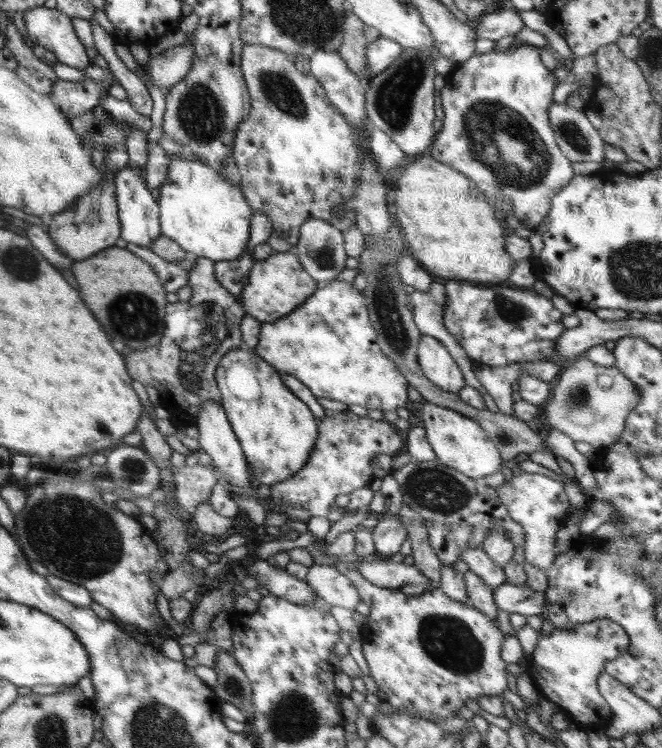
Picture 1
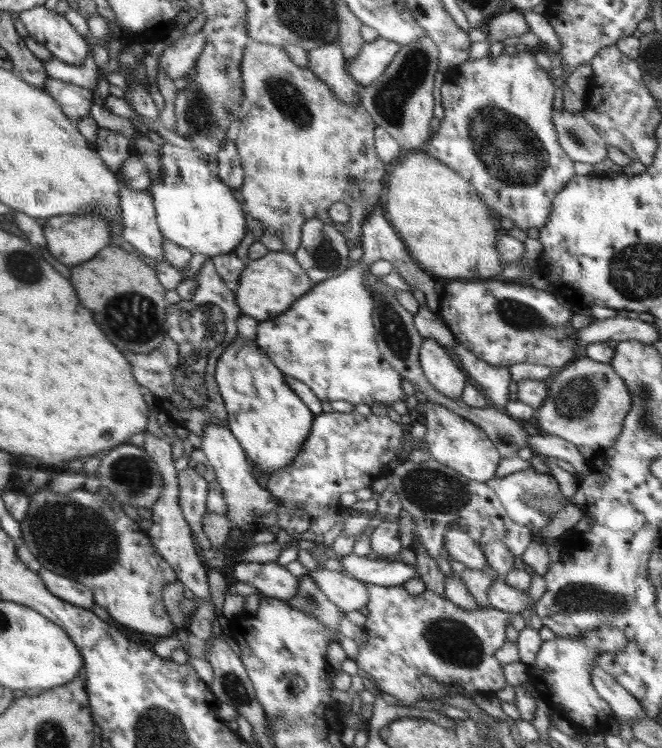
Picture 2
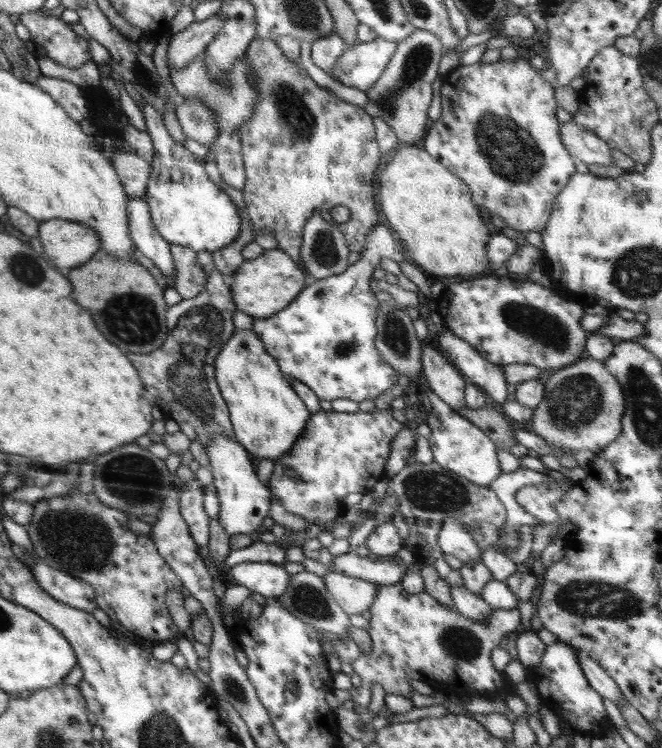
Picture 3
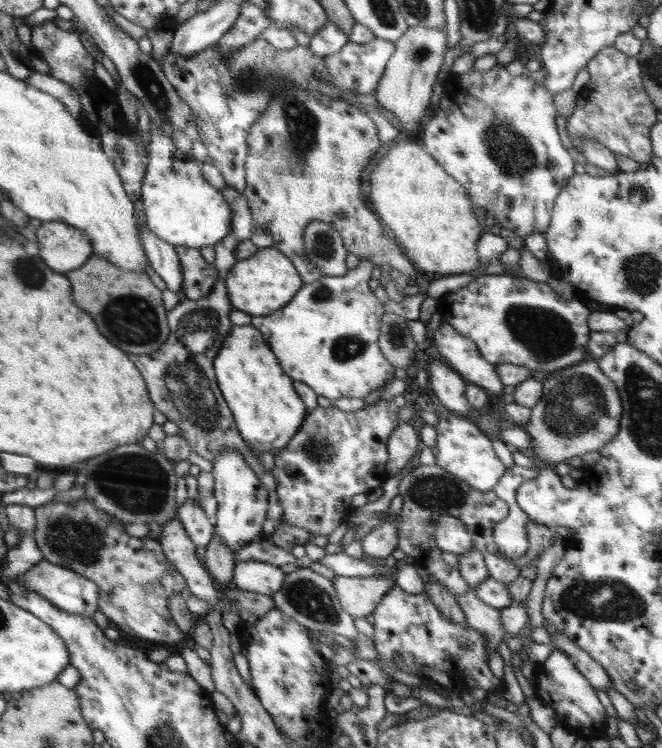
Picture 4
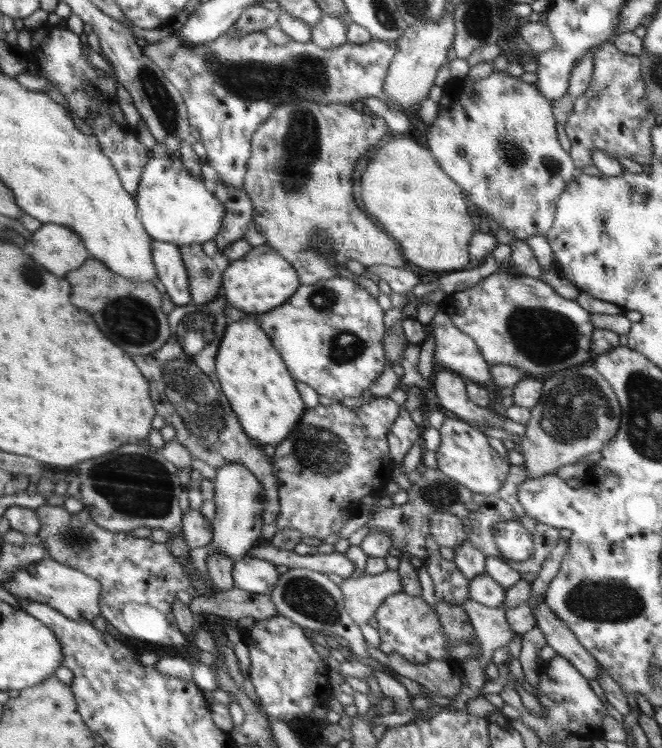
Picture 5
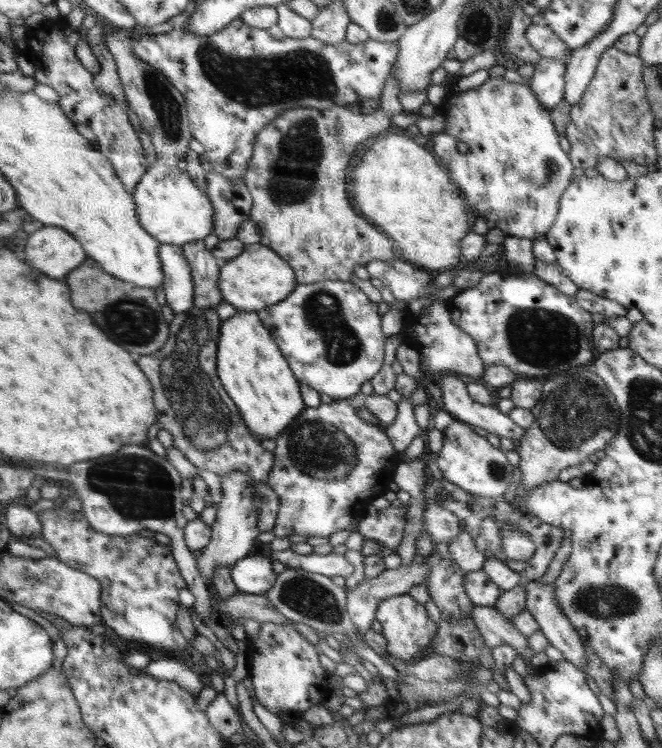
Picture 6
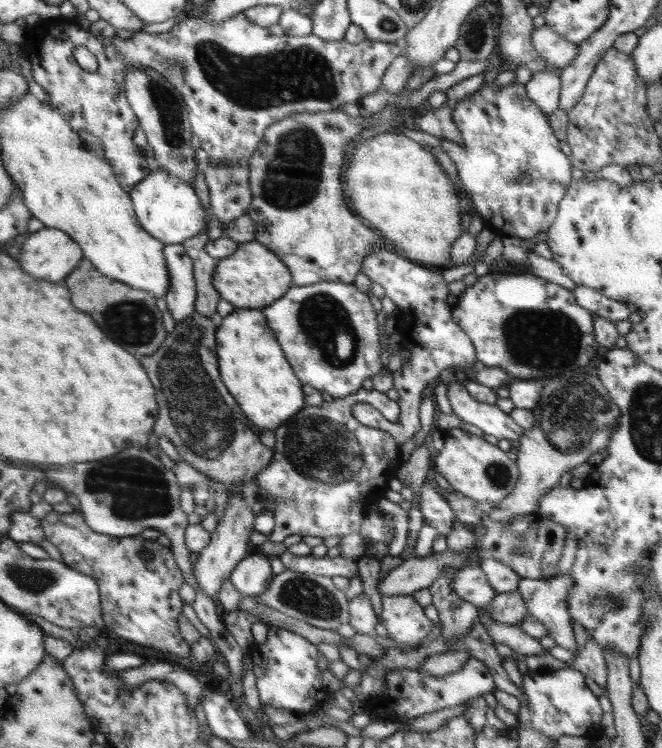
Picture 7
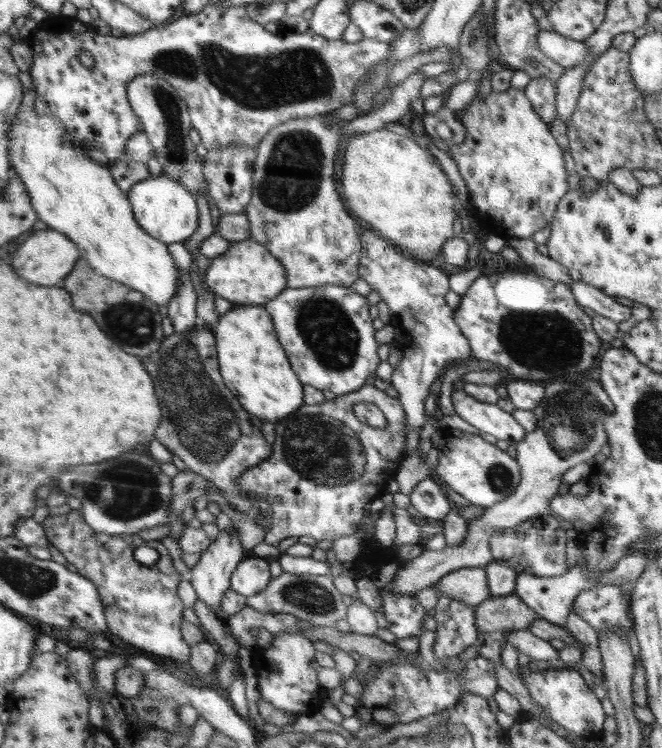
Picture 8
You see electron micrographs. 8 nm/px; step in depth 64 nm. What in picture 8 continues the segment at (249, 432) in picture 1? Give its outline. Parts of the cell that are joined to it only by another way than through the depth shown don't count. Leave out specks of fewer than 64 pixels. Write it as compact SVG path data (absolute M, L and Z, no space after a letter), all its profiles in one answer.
M234 306L219 316L213 333L220 374L226 388L259 424L277 423L304 404L303 384L292 370L272 318L263 306Z

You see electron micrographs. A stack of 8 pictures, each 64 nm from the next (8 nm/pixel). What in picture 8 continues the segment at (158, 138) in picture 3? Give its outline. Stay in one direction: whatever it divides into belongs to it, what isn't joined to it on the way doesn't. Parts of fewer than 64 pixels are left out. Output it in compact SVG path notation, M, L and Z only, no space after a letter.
M167 175L146 177L127 192L132 214L140 228L167 245L190 238L198 228L197 198L184 185Z

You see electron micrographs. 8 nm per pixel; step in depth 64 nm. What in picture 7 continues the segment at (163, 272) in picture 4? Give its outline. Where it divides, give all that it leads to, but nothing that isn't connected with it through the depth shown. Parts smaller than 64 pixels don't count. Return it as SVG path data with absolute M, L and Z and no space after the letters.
M182 244L164 245L164 258L170 274L170 285L165 296L168 311L176 323L190 320L197 295L192 261Z

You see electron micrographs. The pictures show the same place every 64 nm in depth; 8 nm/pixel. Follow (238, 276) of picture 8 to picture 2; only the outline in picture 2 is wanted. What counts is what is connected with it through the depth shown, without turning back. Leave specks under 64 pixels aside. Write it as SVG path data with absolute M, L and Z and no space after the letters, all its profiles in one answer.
M286 250L270 251L266 256L250 261L240 272L237 287L234 288L235 302L243 314L258 321L266 321L286 313L286 310L289 310L302 294L310 292L314 285L292 253Z

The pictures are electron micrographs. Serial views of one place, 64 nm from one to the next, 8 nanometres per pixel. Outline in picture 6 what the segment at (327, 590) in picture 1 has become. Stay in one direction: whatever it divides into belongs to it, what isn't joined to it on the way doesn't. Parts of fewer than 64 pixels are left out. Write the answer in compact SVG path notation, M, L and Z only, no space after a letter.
M425 561L423 564L408 566L401 565L399 568L386 569L376 578L362 580L356 588L346 593L346 608L356 629L362 634L372 628L375 611L378 605L386 598L406 595L412 586L422 586L428 577L429 567Z

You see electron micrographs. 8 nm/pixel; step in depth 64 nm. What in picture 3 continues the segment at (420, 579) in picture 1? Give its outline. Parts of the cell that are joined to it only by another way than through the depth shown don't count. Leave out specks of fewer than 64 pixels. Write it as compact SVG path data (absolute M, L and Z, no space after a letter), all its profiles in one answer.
M354 551L334 556L333 561L332 571L351 578L363 579L374 585L400 584L402 578L409 572L409 566L398 559L391 562L386 559L370 560L358 556Z

